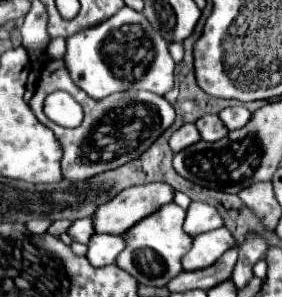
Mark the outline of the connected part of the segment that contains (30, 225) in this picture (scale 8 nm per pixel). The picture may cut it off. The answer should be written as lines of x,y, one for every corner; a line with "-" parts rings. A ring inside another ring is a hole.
32,219
32,221
26,223
26,229
32,235
42,235
42,233
46,233
48,227
50,227
50,221
48,219

